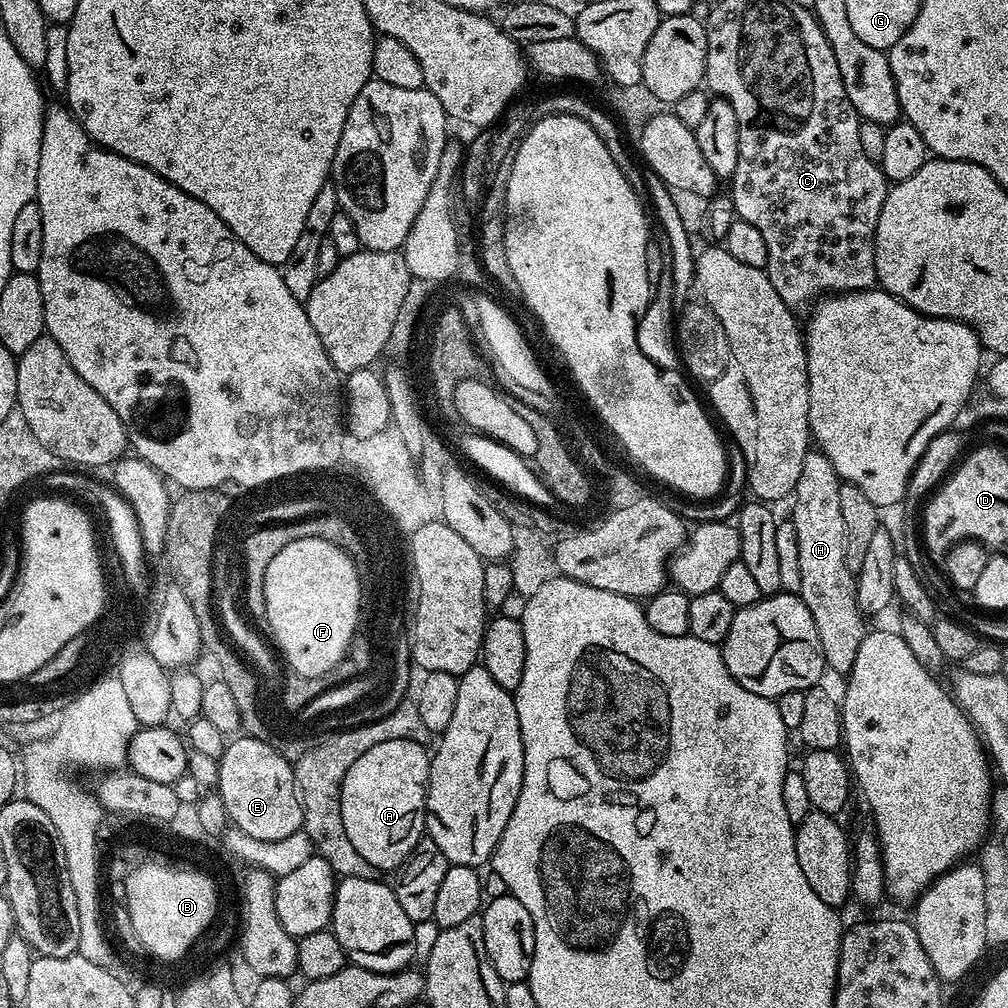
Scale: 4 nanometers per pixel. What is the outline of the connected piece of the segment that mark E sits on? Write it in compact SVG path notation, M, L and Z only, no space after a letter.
M247 734L237 735L233 740L236 741L233 744L231 741L218 757L218 795L225 817L238 830L258 839L284 839L301 831L303 810L296 795L293 765L287 755Z

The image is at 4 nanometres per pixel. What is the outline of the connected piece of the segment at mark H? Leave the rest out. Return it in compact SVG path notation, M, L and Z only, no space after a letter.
M810 450L806 458L802 458L802 474L798 474L796 490L792 496L790 519L794 522L794 530L798 530L798 567L802 574L802 586L799 598L806 602L806 610L810 610L810 618L814 618L814 626L818 626L818 642L822 642L824 663L841 674L852 671L854 658L858 658L858 646L862 646L866 635L866 617L858 606L856 597L856 577L846 566L846 522L842 522L842 509L838 502L841 479L834 466L830 466L830 458L819 450Z

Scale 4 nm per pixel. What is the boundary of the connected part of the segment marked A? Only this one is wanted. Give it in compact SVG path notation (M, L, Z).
M412 741L378 742L346 771L341 783L341 814L346 835L370 866L399 869L426 832L427 747Z

